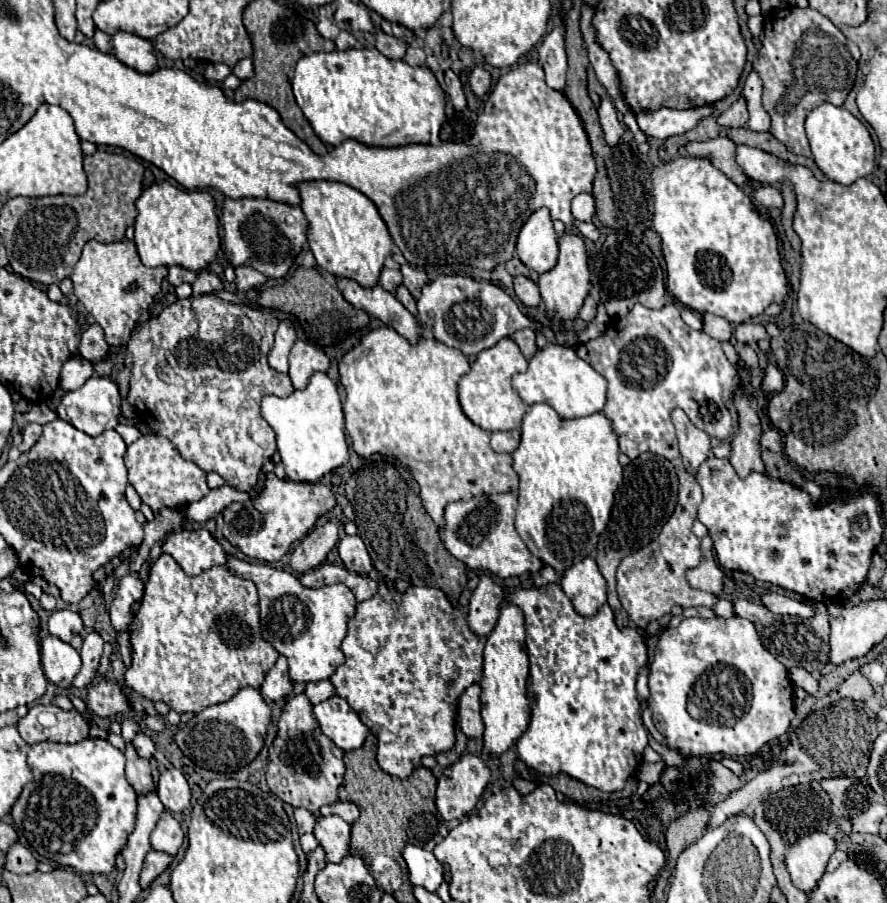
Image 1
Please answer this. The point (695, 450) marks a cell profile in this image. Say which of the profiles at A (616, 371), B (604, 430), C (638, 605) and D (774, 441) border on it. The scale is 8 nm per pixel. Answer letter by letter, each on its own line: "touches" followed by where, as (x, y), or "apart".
A: touches (691, 423)
B: apart
C: touches (688, 471)
D: apart

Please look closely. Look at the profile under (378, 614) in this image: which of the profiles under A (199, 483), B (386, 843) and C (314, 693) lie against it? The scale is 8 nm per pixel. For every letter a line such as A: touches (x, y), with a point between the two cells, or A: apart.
A: apart
B: touches (381, 767)
C: touches (333, 686)

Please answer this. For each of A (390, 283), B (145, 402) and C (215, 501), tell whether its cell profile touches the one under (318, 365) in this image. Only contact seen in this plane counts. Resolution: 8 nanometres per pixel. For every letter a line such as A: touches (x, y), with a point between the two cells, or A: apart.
A: apart
B: touches (291, 381)
C: apart

